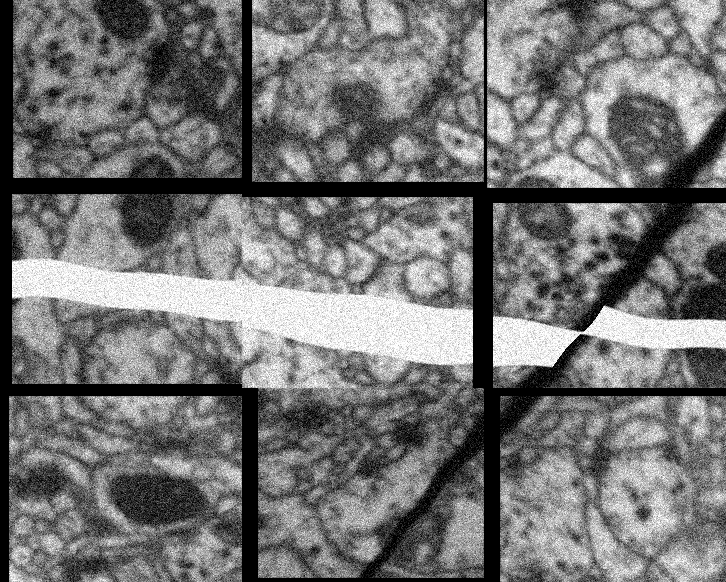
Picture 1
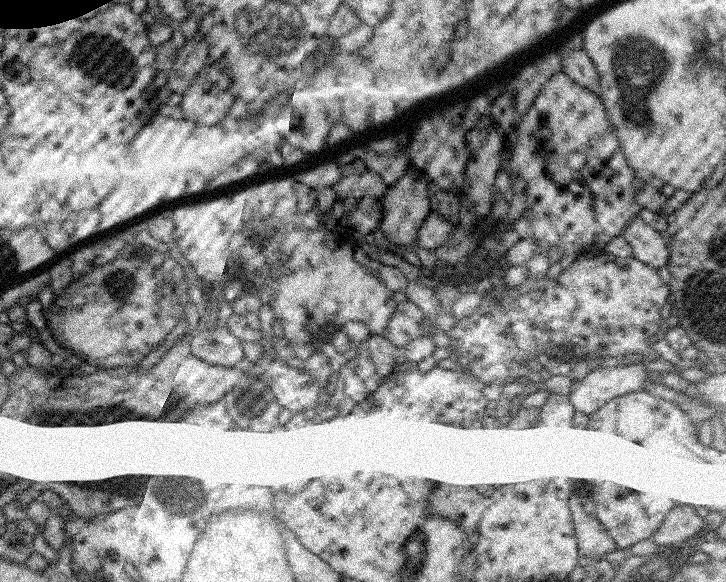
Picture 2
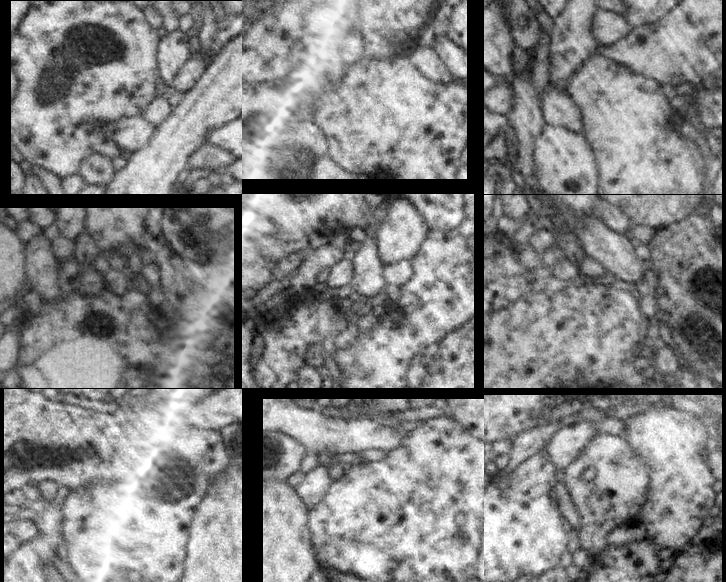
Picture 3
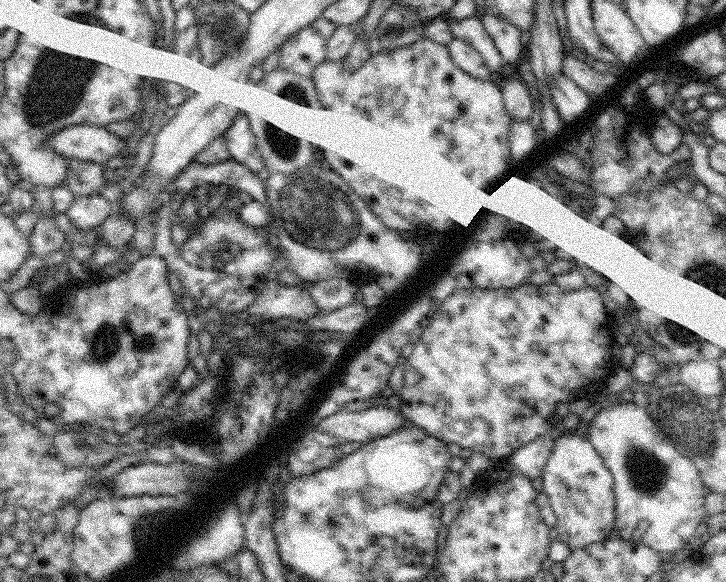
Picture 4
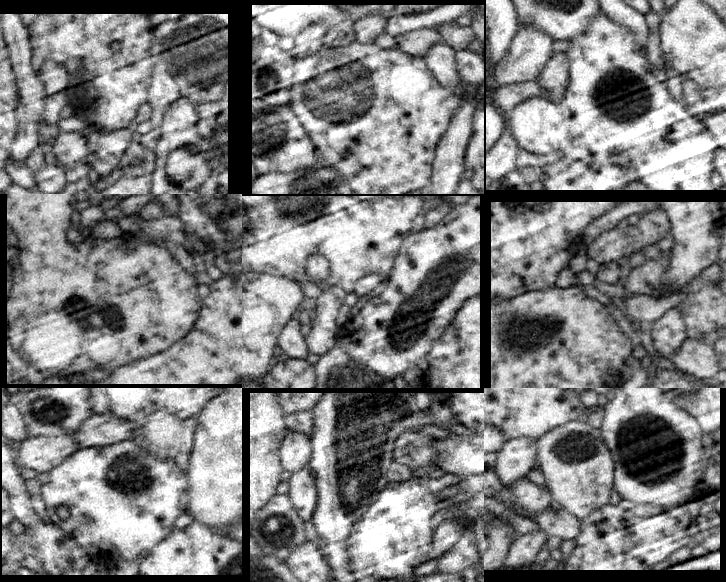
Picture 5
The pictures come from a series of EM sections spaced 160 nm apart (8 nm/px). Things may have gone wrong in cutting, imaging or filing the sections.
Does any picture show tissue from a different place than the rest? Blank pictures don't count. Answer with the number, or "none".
none

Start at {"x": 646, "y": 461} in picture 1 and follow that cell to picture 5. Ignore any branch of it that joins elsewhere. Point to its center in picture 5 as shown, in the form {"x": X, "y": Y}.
{"x": 580, "y": 468}

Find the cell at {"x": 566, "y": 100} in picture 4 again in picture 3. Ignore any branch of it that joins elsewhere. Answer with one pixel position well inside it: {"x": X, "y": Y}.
{"x": 560, "y": 110}

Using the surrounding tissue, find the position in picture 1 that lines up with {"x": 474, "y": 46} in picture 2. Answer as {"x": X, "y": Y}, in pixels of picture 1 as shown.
{"x": 466, "y": 59}

